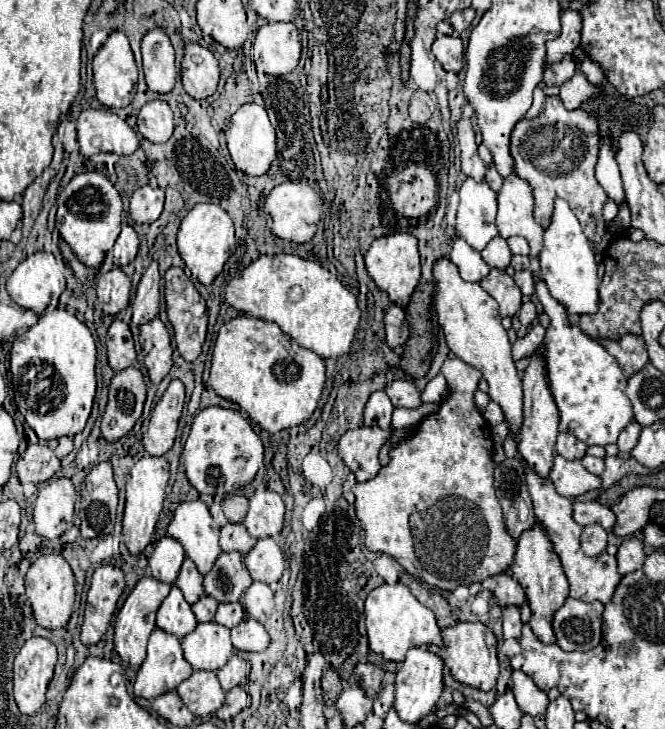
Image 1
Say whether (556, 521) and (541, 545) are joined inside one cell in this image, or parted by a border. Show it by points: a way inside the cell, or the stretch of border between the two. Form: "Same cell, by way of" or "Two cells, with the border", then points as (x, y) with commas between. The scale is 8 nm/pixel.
Two cells, with the border (537, 521), (541, 522), (544, 530), (548, 532), (550, 540), (554, 543), (554, 550), (560, 557), (569, 582), (569, 597)

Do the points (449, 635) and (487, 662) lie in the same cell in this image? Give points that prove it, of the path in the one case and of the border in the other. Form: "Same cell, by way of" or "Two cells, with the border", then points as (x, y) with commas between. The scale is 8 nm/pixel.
Same cell, by way of (464, 655)

